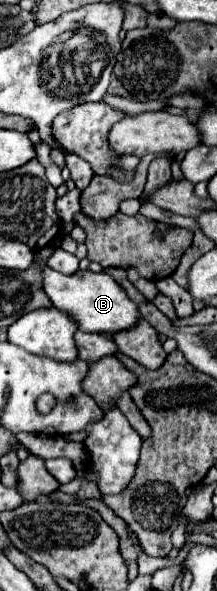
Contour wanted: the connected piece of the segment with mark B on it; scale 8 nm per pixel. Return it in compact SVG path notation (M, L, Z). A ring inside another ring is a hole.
M43 268L43 288L47 292L47 296L51 298L53 306L57 306L59 310L65 310L67 314L71 314L75 318L75 322L79 324L81 330L91 332L91 334L117 334L123 330L129 330L133 326L137 326L137 322L141 320L141 312L139 306L127 296L127 292L105 272L87 272L87 270L79 270L71 276L61 274L57 270L51 268Z

